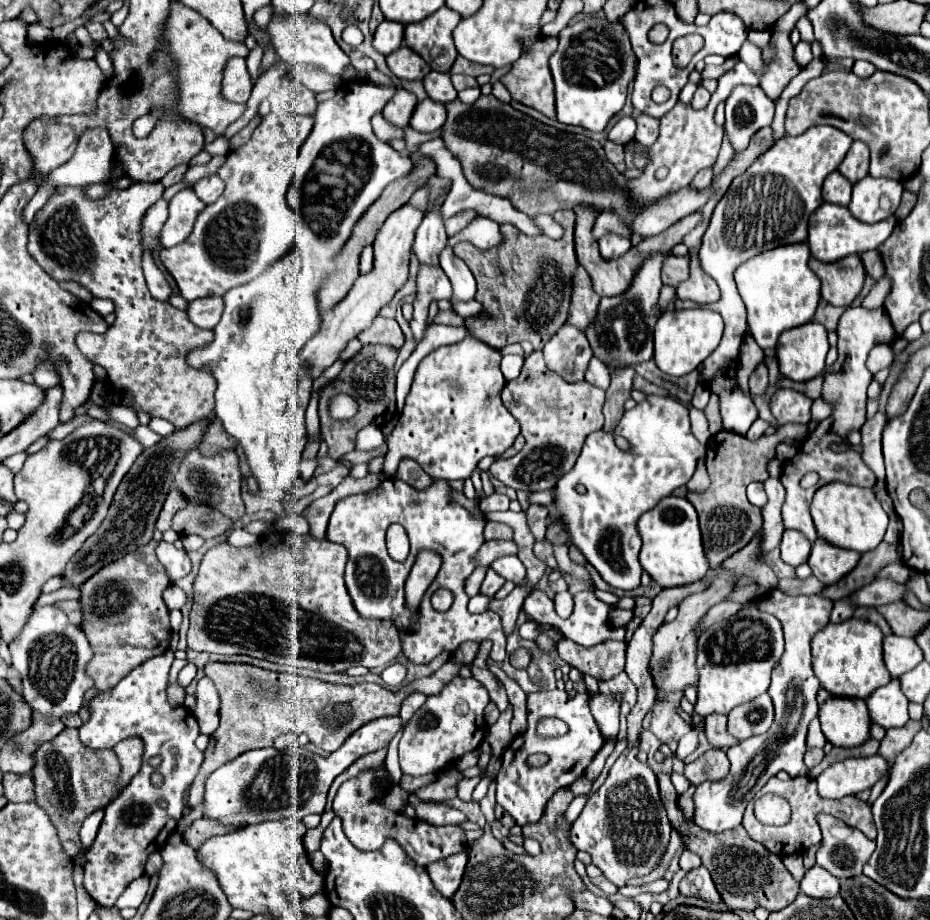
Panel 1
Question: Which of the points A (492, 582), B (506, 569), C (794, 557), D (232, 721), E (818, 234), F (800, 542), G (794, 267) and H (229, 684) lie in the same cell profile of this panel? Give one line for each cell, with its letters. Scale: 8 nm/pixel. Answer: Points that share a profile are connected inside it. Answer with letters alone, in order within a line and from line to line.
A
B
C F
D H
E
G

